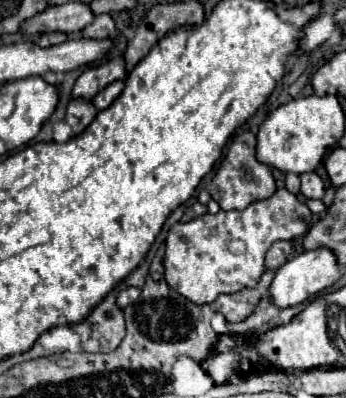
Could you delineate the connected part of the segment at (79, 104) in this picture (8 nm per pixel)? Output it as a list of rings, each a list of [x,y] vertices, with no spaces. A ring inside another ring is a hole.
[[[74,98],[66,110],[66,122],[72,126],[74,134],[80,134],[94,120],[96,114],[98,114],[98,110],[94,108],[92,102],[88,102],[84,98]]]

